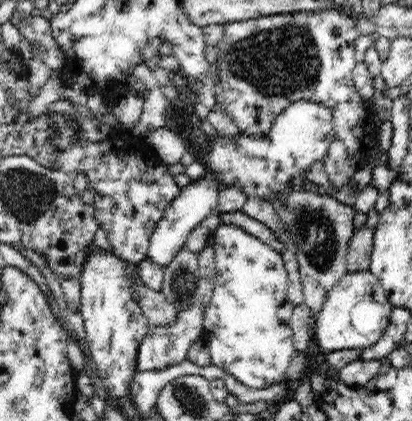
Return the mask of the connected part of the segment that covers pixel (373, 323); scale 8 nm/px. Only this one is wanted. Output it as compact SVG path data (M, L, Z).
M371 271L348 272L329 290L323 308L315 319L313 338L327 352L365 350L385 333L393 307L382 284Z

